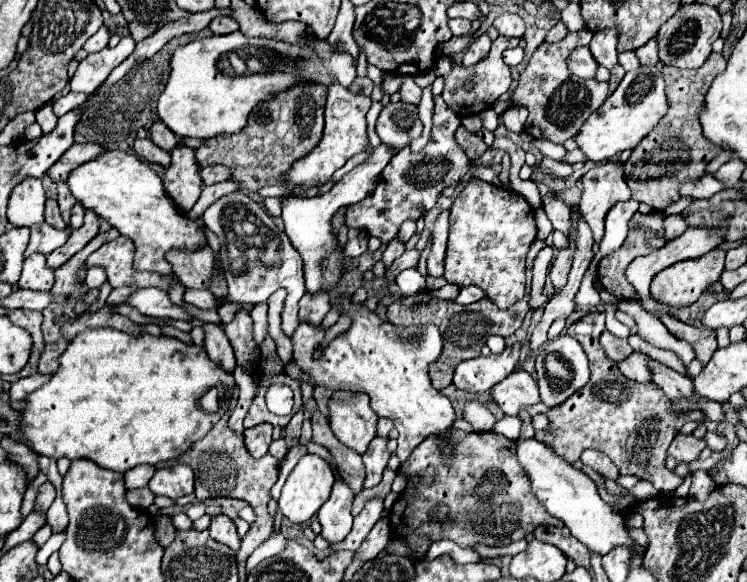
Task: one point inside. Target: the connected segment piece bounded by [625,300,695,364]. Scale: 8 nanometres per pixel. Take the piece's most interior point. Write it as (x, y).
(649, 327)

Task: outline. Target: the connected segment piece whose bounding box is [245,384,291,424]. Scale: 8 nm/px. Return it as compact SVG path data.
M267 384L265 386L259 386L257 388L257 396L245 416L245 422L271 422L271 424L287 424L291 420L291 414L287 416L275 416L267 410L265 406L265 390L267 390Z

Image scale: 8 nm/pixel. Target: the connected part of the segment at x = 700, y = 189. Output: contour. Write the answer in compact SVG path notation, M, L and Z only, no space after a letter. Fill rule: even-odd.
M705 174L697 180L697 184L683 184L679 188L679 192L681 192L681 196L691 196L691 198L711 198L713 194L717 194L725 188L727 186L721 180L717 180L713 174Z

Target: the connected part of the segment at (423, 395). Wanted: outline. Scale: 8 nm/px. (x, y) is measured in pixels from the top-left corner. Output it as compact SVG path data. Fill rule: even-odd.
M339 294L331 306L341 308L341 314L351 316L349 330L335 336L321 350L321 358L315 358L313 354L325 340L327 328L321 324L303 324L299 320L295 336L291 336L293 362L315 382L315 386L367 392L377 416L393 420L399 432L399 446L395 454L399 460L407 460L415 446L419 446L427 436L441 434L451 428L455 420L449 398L433 388L427 372L427 366L441 354L441 334L435 326L399 328L391 322L383 322L375 312L367 310L363 302L353 302L349 294Z

